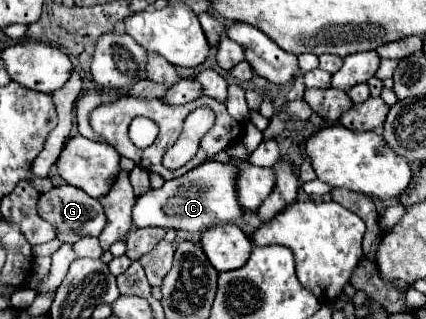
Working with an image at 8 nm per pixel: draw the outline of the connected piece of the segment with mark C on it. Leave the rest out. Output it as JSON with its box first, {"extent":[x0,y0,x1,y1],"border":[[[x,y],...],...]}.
{"extent":[133,160,243,232],"border":[[[207,160],[197,168],[189,170],[187,174],[167,180],[161,188],[145,192],[135,208],[133,208],[133,224],[137,228],[145,226],[159,226],[159,228],[173,228],[173,230],[187,230],[197,232],[219,222],[235,222],[243,218],[243,206],[237,194],[237,164],[225,164],[219,160]]]}

